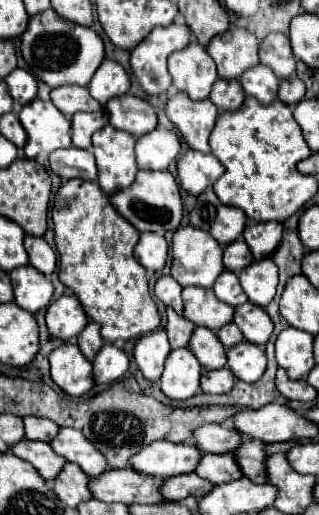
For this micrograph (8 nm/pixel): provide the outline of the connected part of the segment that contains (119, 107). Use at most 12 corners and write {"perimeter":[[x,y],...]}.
{"perimeter":[[130,94],[104,108],[114,128],[136,138],[158,124],[156,110]]}

